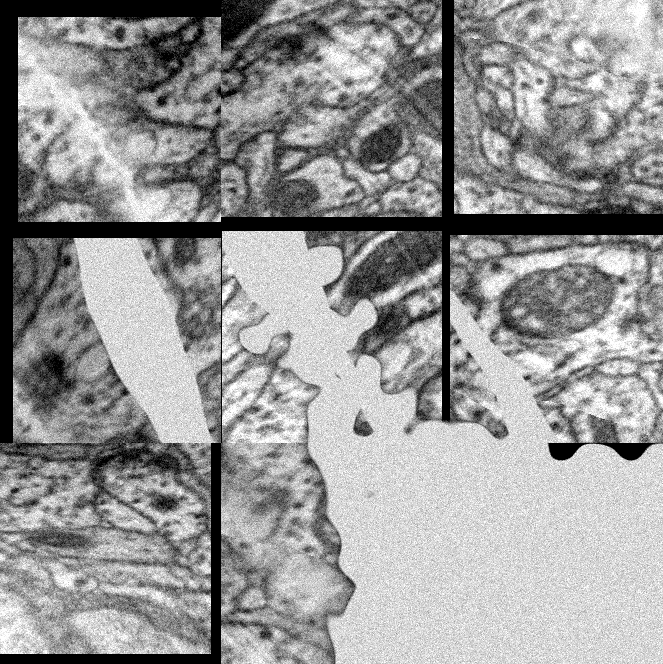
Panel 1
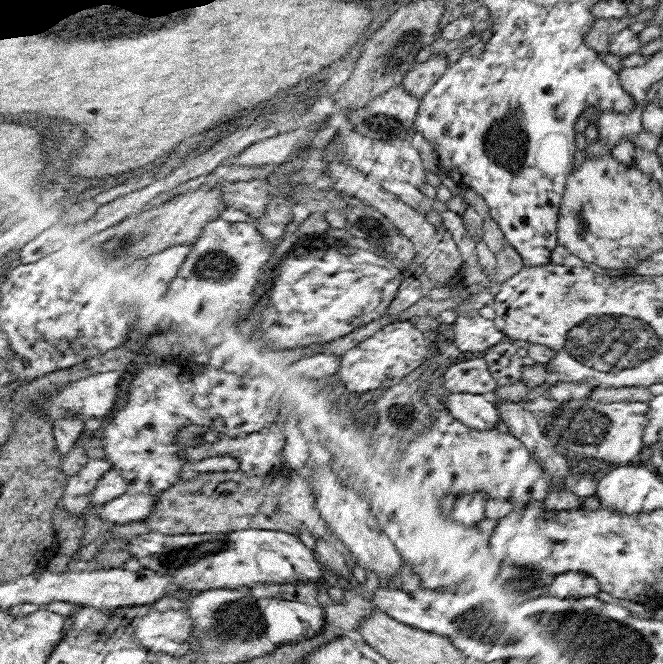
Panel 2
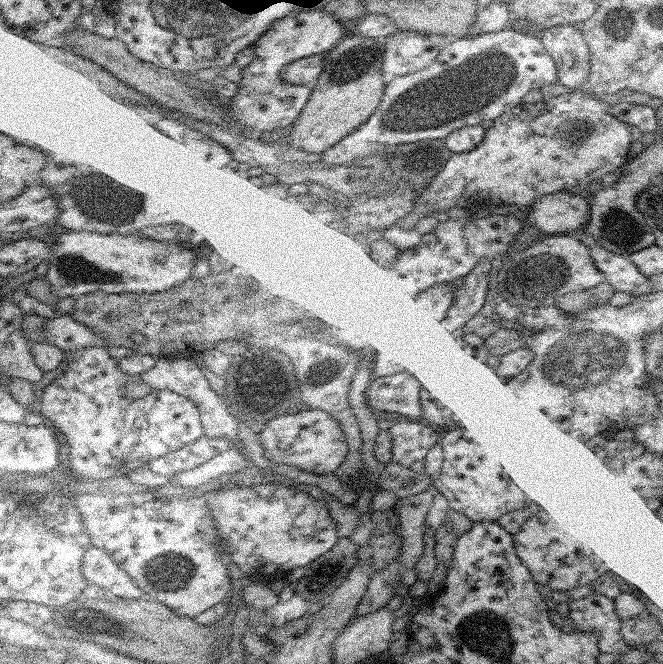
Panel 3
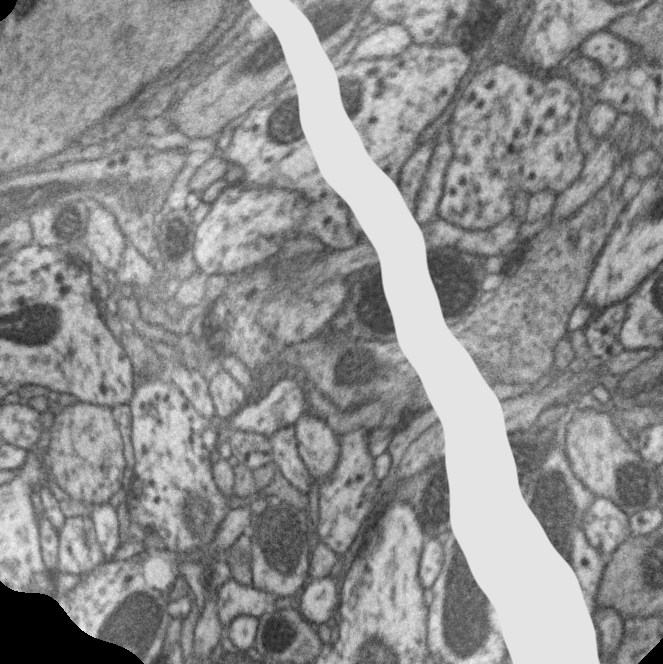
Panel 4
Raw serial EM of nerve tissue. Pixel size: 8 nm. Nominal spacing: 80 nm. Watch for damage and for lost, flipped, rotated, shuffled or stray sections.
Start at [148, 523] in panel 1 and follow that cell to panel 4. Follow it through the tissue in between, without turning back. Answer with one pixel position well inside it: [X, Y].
[389, 41]

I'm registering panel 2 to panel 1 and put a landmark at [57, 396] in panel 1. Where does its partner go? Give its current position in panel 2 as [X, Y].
[520, 135]

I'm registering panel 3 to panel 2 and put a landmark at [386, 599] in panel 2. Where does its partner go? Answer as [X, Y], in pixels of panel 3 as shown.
[318, 166]

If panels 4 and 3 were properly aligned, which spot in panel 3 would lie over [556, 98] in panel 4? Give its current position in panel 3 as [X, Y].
[64, 405]

